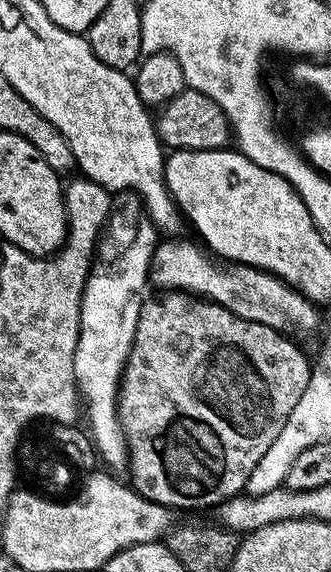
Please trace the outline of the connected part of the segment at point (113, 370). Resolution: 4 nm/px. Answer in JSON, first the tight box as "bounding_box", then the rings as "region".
{"bounding_box":[73,193,161,474],"region":[[[114,193],[111,213],[103,225],[99,243],[95,245],[95,259],[91,261],[91,272],[87,275],[81,298],[81,322],[73,358],[73,374],[85,409],[85,420],[87,416],[91,423],[89,435],[98,452],[98,459],[103,464],[107,463],[106,467],[115,474],[119,474],[122,468],[124,471],[129,464],[127,440],[119,421],[119,382],[133,346],[137,318],[143,309],[143,291],[149,288],[151,259],[160,242],[161,233],[138,193]]]}

